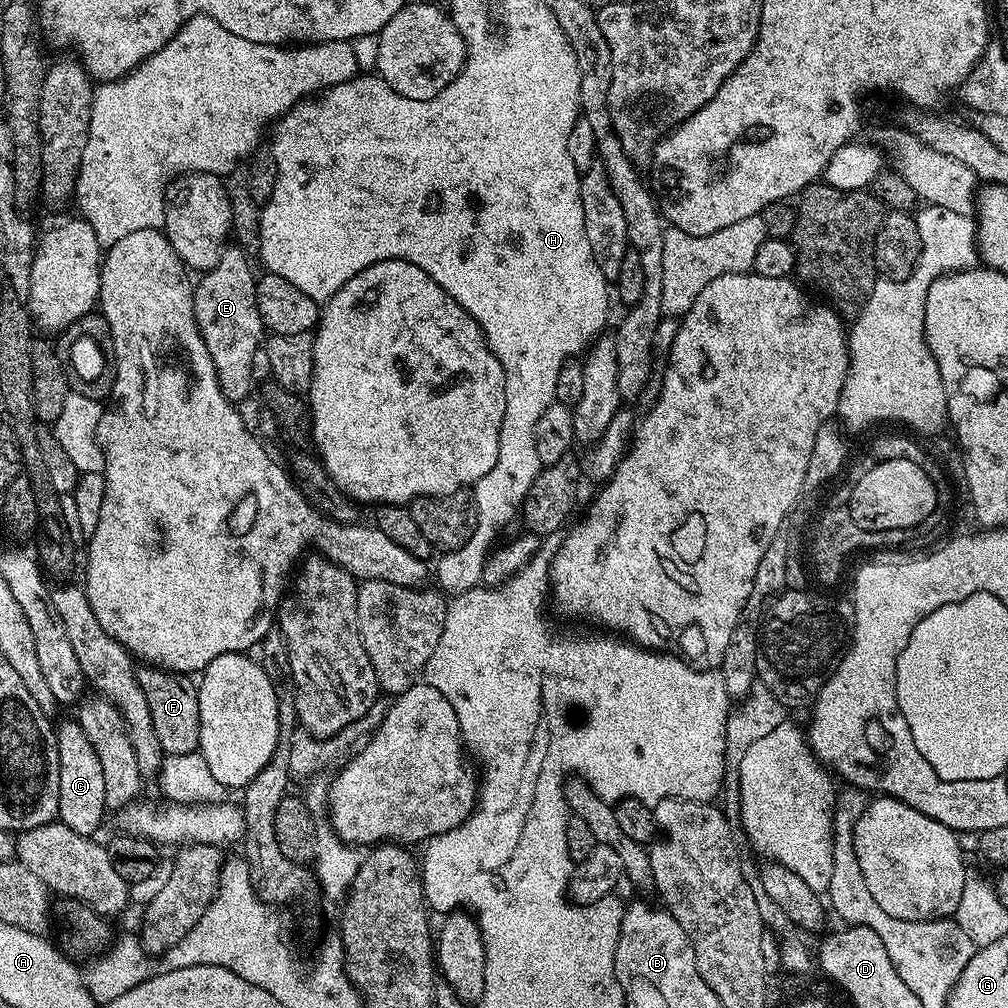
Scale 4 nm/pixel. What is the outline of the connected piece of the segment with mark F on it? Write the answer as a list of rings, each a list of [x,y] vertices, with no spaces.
[[[140,666],[136,677],[150,706],[150,722],[158,734],[164,756],[177,756],[197,751],[200,746],[200,719],[198,718],[198,684],[191,675],[169,672],[155,666]]]

